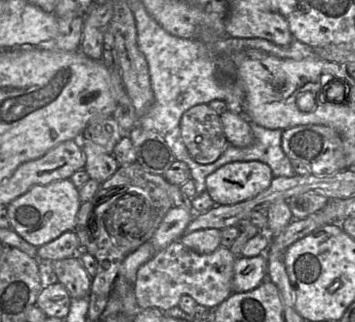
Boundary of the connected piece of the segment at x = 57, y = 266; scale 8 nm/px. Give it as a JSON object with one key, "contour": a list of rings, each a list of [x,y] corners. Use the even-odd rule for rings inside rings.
{"contour":[[[69,257],[52,261],[52,268],[71,298],[90,298],[92,277],[85,270],[81,259]]]}

